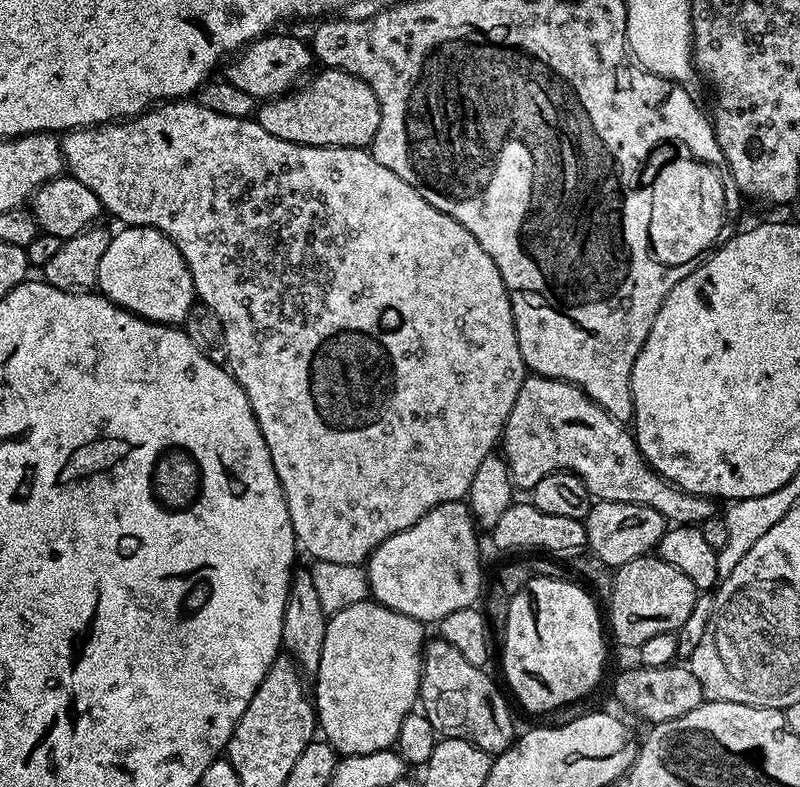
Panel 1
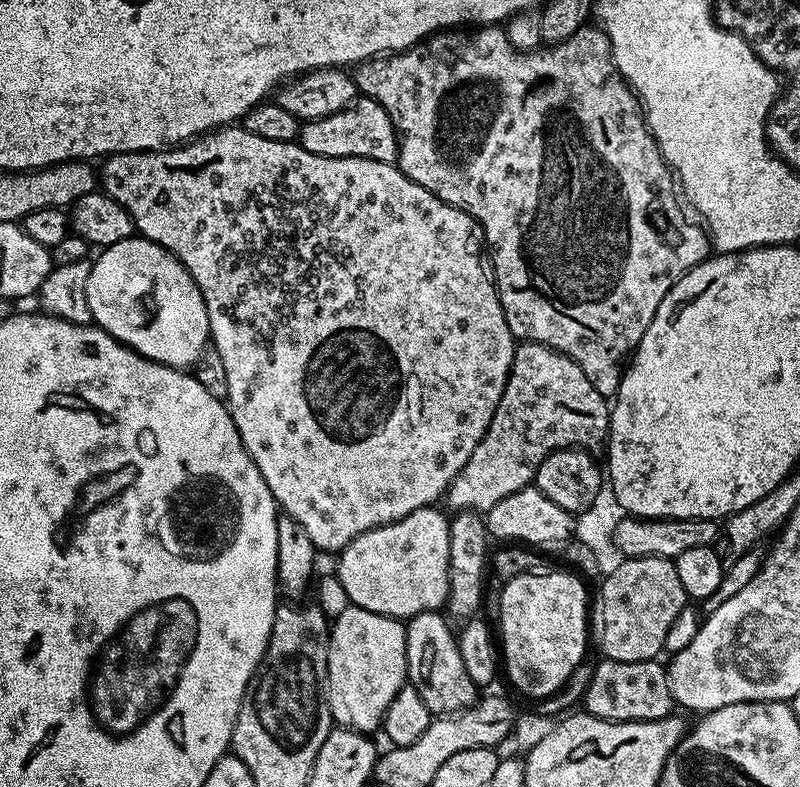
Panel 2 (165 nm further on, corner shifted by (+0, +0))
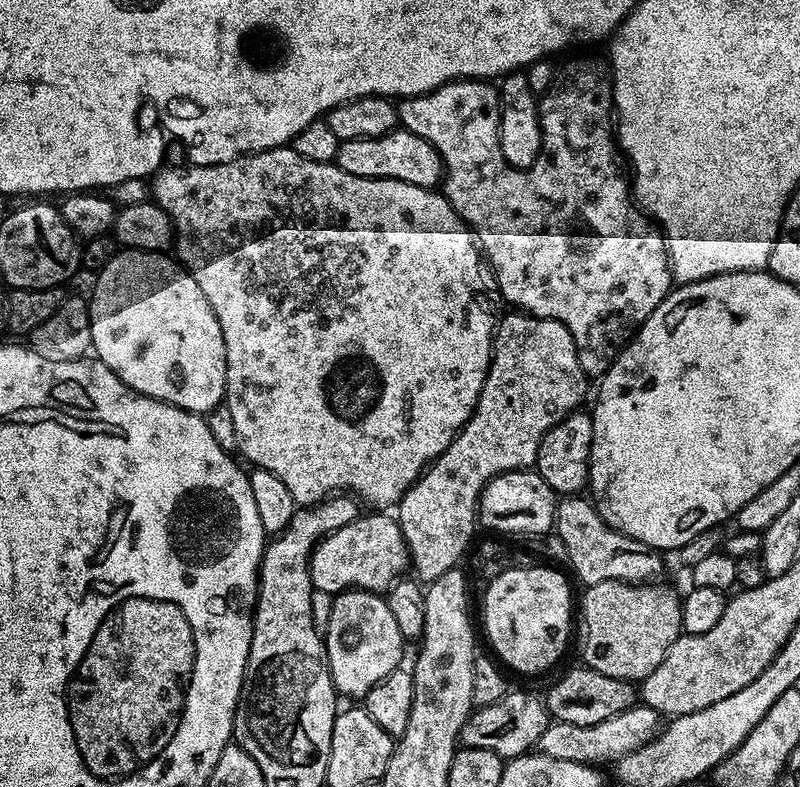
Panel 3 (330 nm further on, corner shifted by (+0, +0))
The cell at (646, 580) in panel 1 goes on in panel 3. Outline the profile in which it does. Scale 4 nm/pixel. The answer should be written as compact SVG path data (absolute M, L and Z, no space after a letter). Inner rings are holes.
M611 580L589 584L583 589L584 597L578 600L578 636L583 667L598 670L610 678L642 682L666 658L670 646L682 635L681 593L661 582L629 582Z

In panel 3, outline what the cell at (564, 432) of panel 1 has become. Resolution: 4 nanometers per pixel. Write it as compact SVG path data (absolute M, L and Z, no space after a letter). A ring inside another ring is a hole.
M520 310L509 313L509 316L499 317L492 342L492 365L488 368L486 382L472 416L462 426L454 442L450 442L444 453L428 465L398 505L400 529L406 538L411 567L414 572L416 568L415 575L424 582L437 580L446 574L446 570L461 563L460 559L478 529L478 509L484 487L503 472L531 469L544 435L571 412L577 411L588 392L590 380L584 375L570 330L566 330L562 322L550 318L529 316Z

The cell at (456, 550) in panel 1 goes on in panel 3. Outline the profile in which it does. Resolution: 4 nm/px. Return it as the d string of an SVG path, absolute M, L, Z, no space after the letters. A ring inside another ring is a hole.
M392 514L360 515L354 522L334 530L312 549L310 578L312 587L330 593L359 590L387 593L388 589L409 571L410 557L400 521Z

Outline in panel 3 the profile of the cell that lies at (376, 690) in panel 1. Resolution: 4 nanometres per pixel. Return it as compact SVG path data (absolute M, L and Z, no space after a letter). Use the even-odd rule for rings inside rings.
M349 590L333 595L333 609L326 631L324 645L328 651L328 669L332 675L332 685L341 697L363 696L386 674L401 667L406 641L390 614L387 599L379 592Z

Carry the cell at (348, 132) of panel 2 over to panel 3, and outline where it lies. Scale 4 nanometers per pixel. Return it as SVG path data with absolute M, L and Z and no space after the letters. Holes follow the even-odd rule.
M400 126L390 134L382 134L378 138L354 138L340 141L340 149L334 161L346 174L354 174L362 178L394 178L398 182L410 182L410 186L422 186L435 189L444 178L444 163L434 150L434 146L426 138L409 132Z

